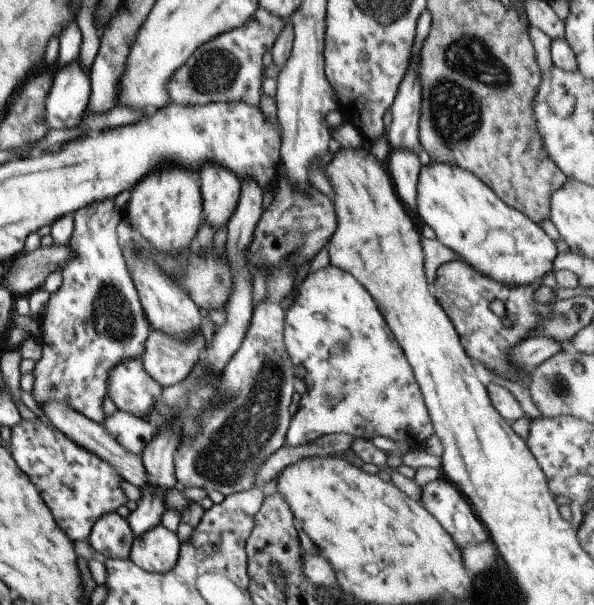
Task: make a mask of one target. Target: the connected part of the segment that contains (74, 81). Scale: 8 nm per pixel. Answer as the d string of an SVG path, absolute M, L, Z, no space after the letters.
M77 56L73 64L60 68L45 98L43 120L49 128L65 130L77 127L87 115L91 96L91 68L85 70Z

